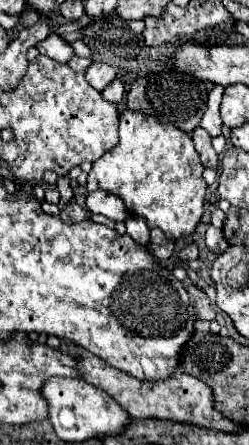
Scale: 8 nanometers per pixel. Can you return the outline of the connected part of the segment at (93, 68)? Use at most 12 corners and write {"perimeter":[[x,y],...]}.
{"perimeter":[[91,63],[85,77],[103,91],[115,79],[107,63]]}

